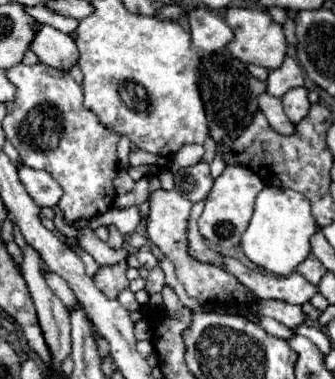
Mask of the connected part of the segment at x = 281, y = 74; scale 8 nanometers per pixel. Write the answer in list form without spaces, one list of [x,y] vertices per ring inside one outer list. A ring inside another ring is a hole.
[[[286,56],[280,68],[270,70],[268,80],[266,80],[266,92],[272,96],[282,96],[286,94],[290,88],[302,86],[304,84],[304,74],[302,68],[298,66],[298,62],[292,56]]]

